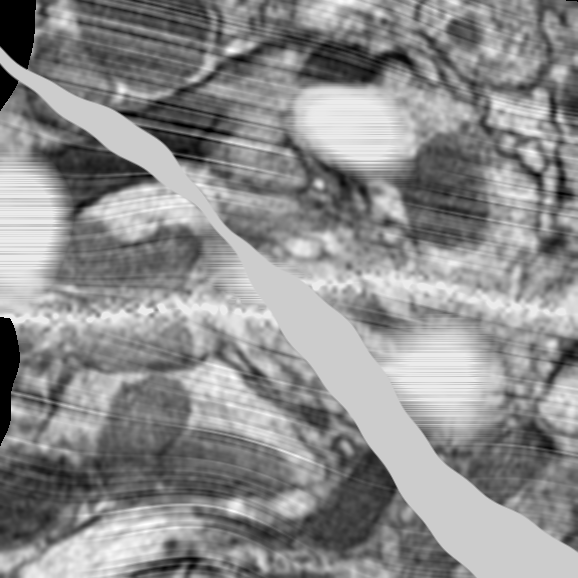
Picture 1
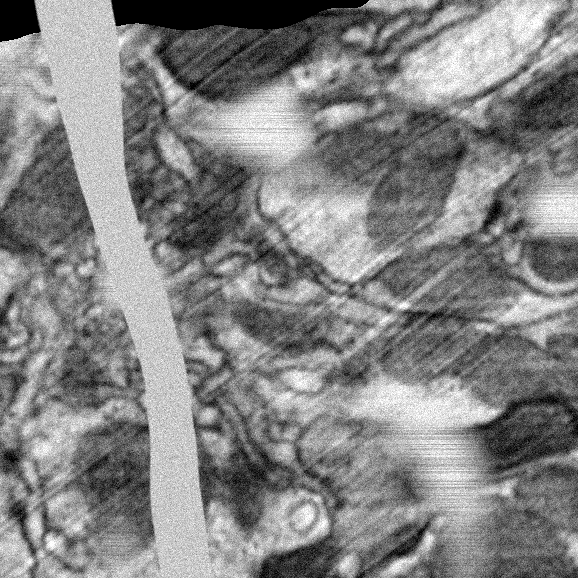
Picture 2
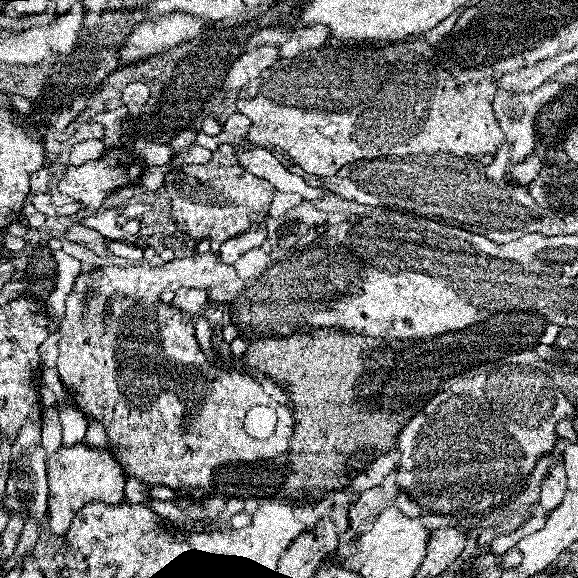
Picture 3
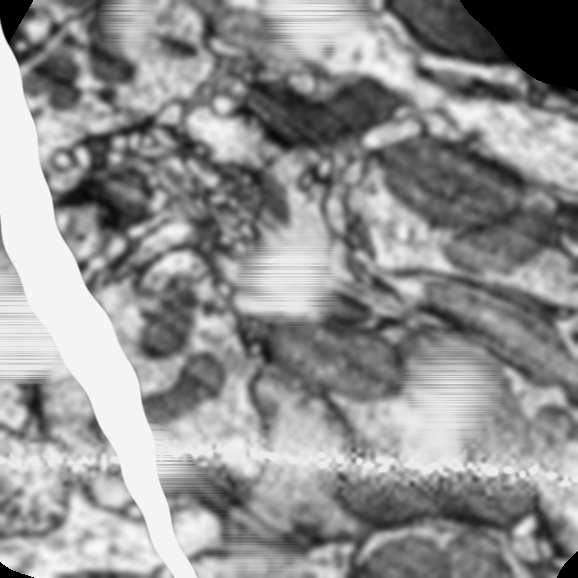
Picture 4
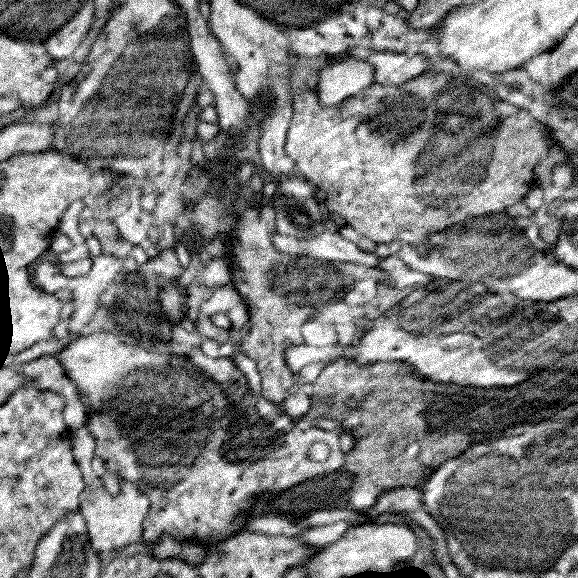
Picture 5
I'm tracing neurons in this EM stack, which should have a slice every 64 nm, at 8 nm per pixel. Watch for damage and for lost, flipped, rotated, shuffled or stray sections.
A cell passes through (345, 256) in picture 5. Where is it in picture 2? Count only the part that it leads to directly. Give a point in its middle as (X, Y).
(300, 291)

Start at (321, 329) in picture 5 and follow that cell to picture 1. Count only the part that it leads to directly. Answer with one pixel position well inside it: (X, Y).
(302, 246)

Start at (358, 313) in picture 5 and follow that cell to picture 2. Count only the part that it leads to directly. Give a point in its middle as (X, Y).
(319, 356)

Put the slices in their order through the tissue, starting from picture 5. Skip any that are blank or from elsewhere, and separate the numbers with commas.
5, 2, 1, 3, 4

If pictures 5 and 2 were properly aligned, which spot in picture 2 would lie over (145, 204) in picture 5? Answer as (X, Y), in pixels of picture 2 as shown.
(84, 287)

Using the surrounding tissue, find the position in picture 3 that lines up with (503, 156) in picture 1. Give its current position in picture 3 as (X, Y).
(93, 412)

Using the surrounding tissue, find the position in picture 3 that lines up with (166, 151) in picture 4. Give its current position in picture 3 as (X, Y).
(53, 220)

